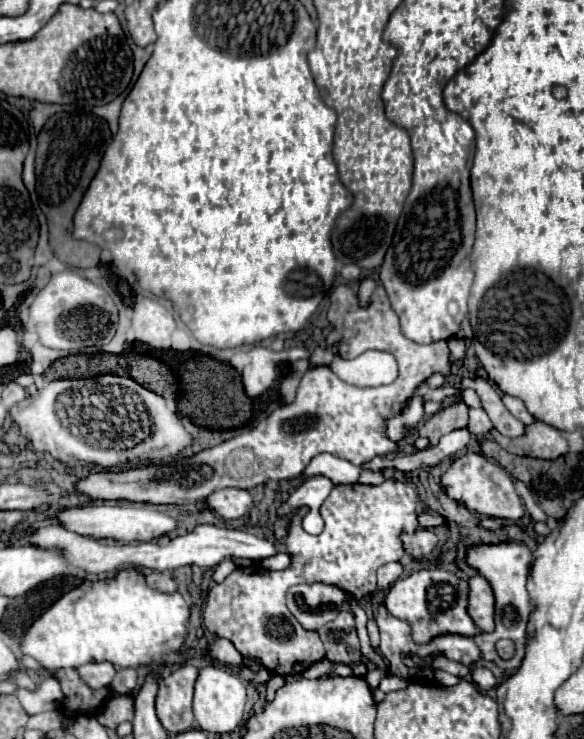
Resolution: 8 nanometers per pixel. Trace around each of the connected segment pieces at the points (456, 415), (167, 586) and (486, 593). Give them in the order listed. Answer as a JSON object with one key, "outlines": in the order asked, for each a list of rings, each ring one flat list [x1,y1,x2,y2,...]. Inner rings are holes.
{"outlines":[[[455,402,451,406,445,406,437,414,433,414,431,418,425,420,425,424,419,428,419,434,429,438,431,446,435,446,441,436,467,426,467,410,469,408,463,402]],[[147,572,145,574,145,580,147,584,157,590,157,592,165,592,165,594,173,594,177,592,179,584,177,580,171,576,171,574,165,574,165,572]],[[473,574,469,578,469,614,483,632,493,632,495,596,491,584,481,574]]]}

